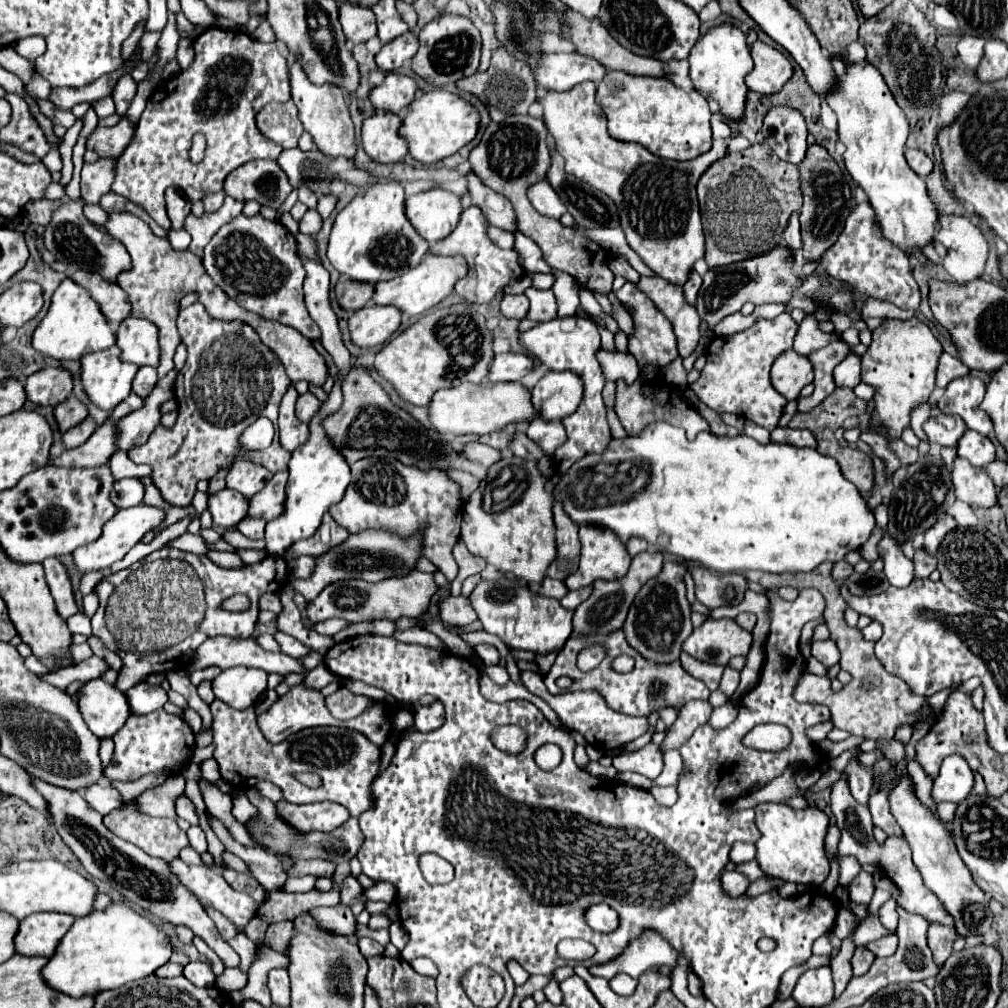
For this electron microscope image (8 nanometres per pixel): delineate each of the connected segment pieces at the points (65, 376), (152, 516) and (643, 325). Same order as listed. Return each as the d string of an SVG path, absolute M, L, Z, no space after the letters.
M42 368L26 380L28 400L58 406L72 394L72 374L66 368Z
M138 504L138 506L126 508L126 510L118 510L118 514L116 514L110 522L106 522L102 536L100 536L96 542L86 544L86 546L80 546L78 550L74 550L74 562L76 562L76 566L78 566L82 572L108 570L110 564L122 560L122 558L126 556L126 552L128 552L130 548L134 548L134 546L142 540L142 536L144 536L146 532L156 530L156 528L164 522L164 518L166 518L164 510L160 510L160 508L156 508L156 506L146 506L146 504Z
M626 282L614 294L616 294L618 300L624 300L632 308L632 318L634 318L636 334L632 338L628 338L628 344L630 344L630 354L638 360L638 364L644 366L644 364L650 362L650 364L656 364L660 368L670 364L676 358L676 334L672 330L670 320L666 316L662 316L662 312L656 308L656 304L644 292L640 292L634 284L630 284L630 282Z

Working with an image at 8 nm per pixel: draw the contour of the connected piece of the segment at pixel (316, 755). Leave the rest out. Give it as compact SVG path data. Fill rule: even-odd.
M214 700L212 706L212 738L214 738L214 760L220 766L220 776L234 788L250 788L252 780L238 780L242 778L256 778L268 780L276 784L284 792L284 800L294 804L310 804L310 802L336 802L348 808L350 816L358 818L362 812L374 806L372 798L372 782L380 774L380 756L382 750L378 744L370 742L364 734L348 728L306 728L292 736L288 736L280 744L270 744L257 724L255 706L244 710L234 710L226 706L222 700ZM300 772L316 772L322 778L322 788L310 790L296 780Z

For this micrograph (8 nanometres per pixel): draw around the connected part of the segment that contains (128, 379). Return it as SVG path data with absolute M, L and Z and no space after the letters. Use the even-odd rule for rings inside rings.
M118 346L82 356L84 390L102 410L114 410L130 394L136 372L136 364L126 364L120 360Z

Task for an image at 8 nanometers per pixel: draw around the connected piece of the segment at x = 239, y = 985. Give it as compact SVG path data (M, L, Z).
M228 968L224 970L218 978L216 978L216 986L224 992L234 992L234 990L242 990L246 986L246 976L244 972L236 970L236 968Z

